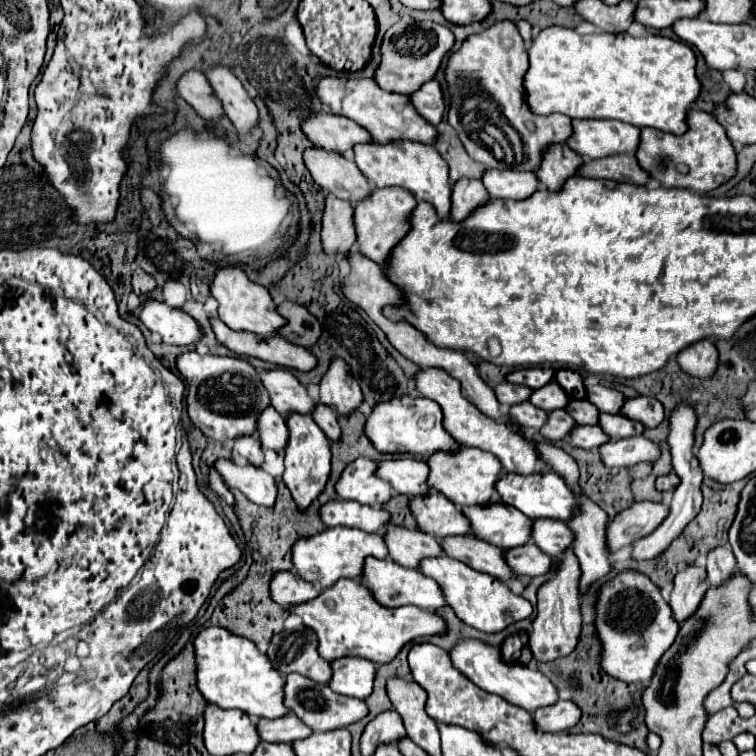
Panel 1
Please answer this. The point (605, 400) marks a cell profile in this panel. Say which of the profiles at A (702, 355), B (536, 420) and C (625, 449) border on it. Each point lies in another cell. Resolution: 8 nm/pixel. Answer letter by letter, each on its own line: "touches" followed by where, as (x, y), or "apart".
A: apart
B: apart
C: apart

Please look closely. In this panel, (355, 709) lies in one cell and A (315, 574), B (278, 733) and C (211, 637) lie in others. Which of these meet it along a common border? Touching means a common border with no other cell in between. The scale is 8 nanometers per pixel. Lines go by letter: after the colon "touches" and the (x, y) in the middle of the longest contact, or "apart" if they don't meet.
A: apart
B: touches (302, 721)
C: touches (283, 695)

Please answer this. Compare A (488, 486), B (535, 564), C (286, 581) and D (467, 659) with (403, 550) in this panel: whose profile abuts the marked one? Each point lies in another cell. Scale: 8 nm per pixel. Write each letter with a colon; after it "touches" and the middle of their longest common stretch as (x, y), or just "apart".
A: apart
B: apart
C: apart
D: apart

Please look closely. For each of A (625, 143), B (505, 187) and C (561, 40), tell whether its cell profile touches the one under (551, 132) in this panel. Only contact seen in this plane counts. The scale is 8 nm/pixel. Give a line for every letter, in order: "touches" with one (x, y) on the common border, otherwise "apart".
A: touches (572, 131)
B: touches (511, 169)
C: touches (526, 96)

